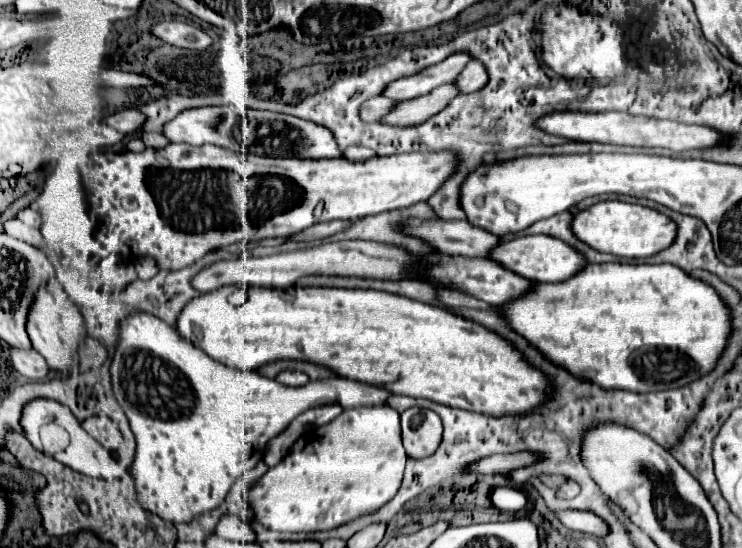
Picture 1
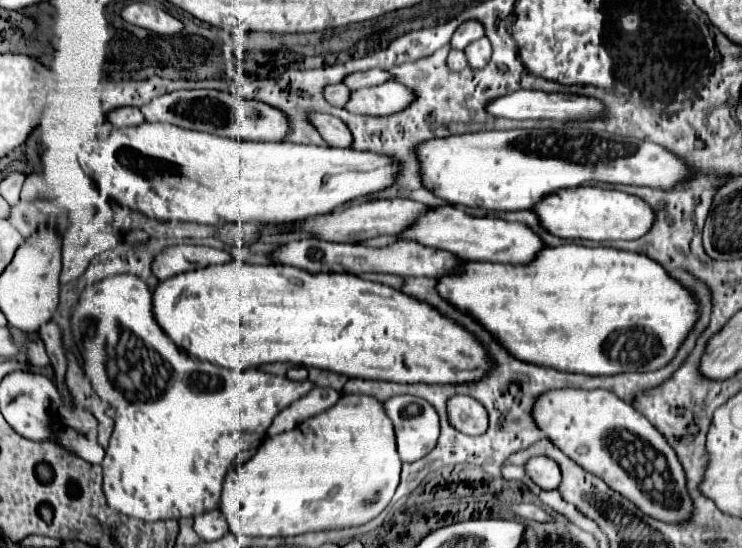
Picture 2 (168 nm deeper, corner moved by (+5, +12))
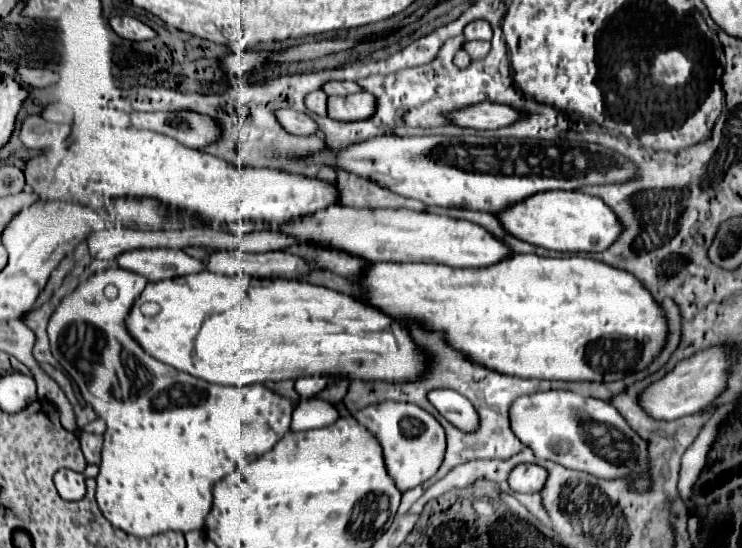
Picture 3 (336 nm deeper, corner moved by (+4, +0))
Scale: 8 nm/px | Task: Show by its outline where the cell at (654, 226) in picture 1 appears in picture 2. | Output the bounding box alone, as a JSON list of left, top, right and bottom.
[531,186,655,242]

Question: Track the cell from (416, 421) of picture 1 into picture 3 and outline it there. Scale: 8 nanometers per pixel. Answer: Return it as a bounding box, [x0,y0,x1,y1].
[354,402,446,492]

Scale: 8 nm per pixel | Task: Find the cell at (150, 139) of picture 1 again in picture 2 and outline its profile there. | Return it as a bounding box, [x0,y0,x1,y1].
[107,106,145,126]

